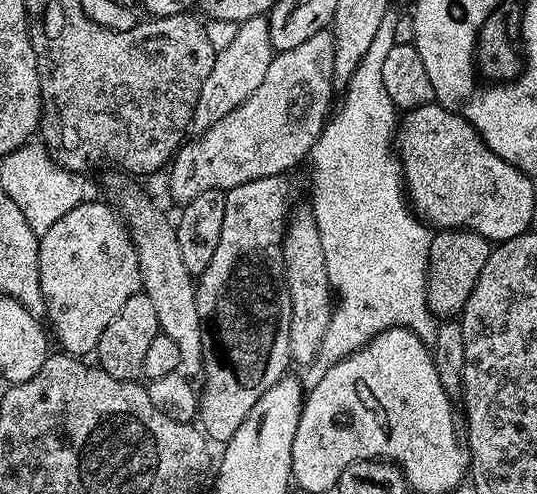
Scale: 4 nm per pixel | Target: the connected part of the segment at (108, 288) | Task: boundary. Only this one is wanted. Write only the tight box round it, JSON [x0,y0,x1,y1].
[40,199,142,355]

